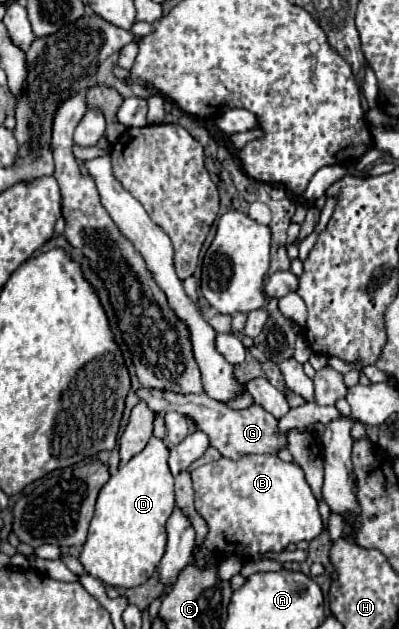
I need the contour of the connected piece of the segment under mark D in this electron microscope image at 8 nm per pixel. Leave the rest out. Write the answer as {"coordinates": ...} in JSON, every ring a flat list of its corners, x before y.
{"coordinates":[[153,436,145,450,121,466,99,492,89,538,79,560,91,576,109,586,135,588,145,584,163,556,167,542,163,528,175,508,173,474,167,466,167,458,169,450,165,442]]}

